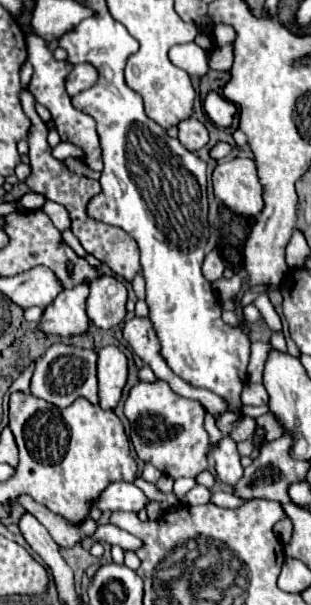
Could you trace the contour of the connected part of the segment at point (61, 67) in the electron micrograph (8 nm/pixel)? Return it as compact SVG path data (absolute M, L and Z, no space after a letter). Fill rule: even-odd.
M36 33L26 35L26 47L28 47L28 61L34 67L34 75L30 79L28 89L32 91L32 95L36 97L38 103L42 103L50 113L52 113L52 121L56 131L60 133L62 141L74 143L76 147L82 149L82 163L88 165L92 171L102 171L102 157L100 157L100 145L98 145L98 135L96 135L96 123L92 117L86 117L82 111L74 109L70 103L70 97L64 89L64 79L70 73L72 65L68 61L56 61L52 57L52 51L48 49L46 41L42 37L38 37Z

